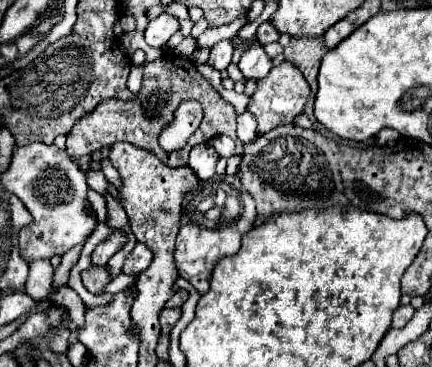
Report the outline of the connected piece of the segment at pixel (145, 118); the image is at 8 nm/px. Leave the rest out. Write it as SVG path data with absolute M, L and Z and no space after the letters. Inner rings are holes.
M168 53L163 54L163 56L152 62L147 62L143 66L142 86L139 94L135 96L135 100L127 100L127 102L123 102L123 100L107 100L105 104L97 106L91 114L83 116L73 126L73 130L67 134L67 154L71 158L89 156L91 152L101 150L103 146L113 146L115 142L123 140L123 142L131 142L133 146L139 146L139 148L145 148L145 150L153 152L167 166L177 168L177 166L187 164L187 158L189 158L189 152L191 152L193 146L209 142L215 134L231 136L237 142L239 150L241 150L243 144L241 144L241 140L237 140L235 128L237 128L237 122L235 122L233 106L227 100L223 100L221 94L197 72L195 64L189 58L179 58L175 54L171 58L170 53ZM185 100L197 100L197 102L203 104L203 112L205 112L203 124L199 126L197 134L193 134L189 138L185 148L175 150L175 152L165 152L157 144L159 132L163 130L163 126L173 120L177 106L181 102L185 102Z

